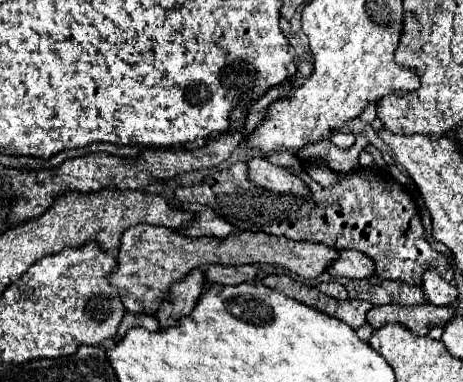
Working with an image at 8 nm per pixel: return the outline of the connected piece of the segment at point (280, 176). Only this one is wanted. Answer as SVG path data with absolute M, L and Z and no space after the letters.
M264 157L248 159L248 167L250 167L250 179L264 189L270 189L274 193L292 193L302 199L310 197L308 187L286 167L272 165Z

